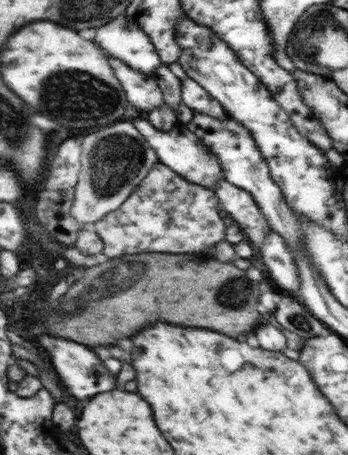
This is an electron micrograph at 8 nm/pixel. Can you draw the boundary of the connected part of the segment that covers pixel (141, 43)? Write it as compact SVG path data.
M115 18L113 22L99 26L93 42L101 42L101 48L109 57L120 60L141 74L150 76L155 68L161 66L160 55L156 53L151 39L131 18Z

